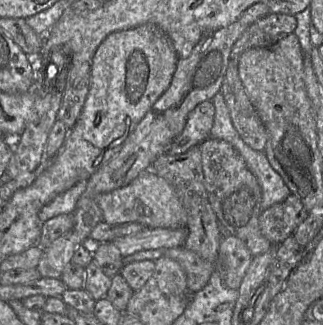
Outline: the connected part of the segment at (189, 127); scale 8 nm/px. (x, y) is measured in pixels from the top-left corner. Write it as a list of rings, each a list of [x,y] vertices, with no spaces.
[[[211,100],[198,104],[189,114],[181,133],[173,140],[166,153],[178,155],[206,140],[213,126],[215,108]]]

